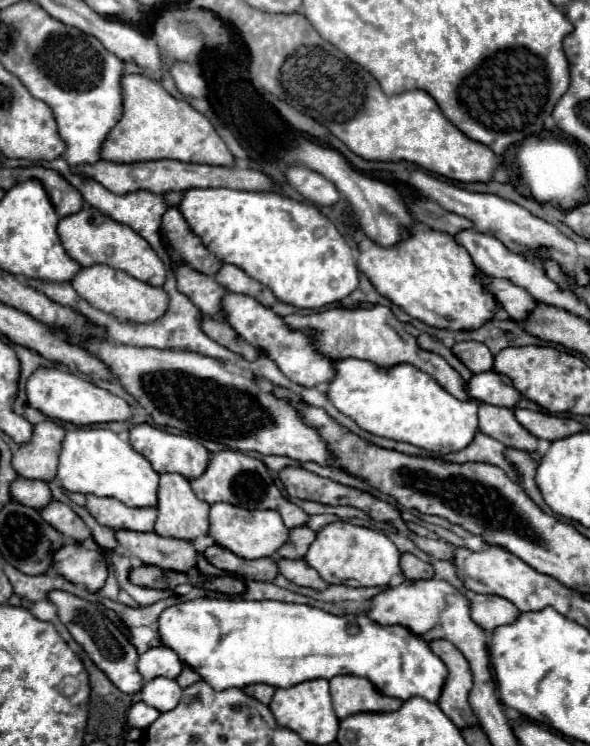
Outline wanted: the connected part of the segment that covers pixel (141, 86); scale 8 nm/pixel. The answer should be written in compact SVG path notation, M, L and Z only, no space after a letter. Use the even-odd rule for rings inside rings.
M124 75L124 115L104 141L102 159L112 163L138 163L156 159L176 159L184 163L202 163L234 167L236 159L212 123L188 101L172 97L158 81L142 75Z

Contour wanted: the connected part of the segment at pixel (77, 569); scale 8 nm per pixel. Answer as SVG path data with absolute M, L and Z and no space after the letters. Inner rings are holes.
M64 545L60 551L56 551L52 567L70 583L86 585L92 593L102 589L108 577L106 557L98 547L92 545Z

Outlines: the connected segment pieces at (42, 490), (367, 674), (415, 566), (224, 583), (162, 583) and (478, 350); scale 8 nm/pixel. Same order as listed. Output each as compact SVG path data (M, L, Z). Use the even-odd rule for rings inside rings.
M18 477L16 483L12 483L12 499L40 511L52 503L52 493L48 483L44 481L30 481Z
M194 599L168 607L158 619L158 633L166 647L180 655L216 691L266 683L272 687L292 687L310 679L332 679L336 675L356 675L368 679L380 693L408 701L422 697L438 703L448 669L430 645L402 625L378 625L366 615L332 615L310 605L282 601L240 601L240 599Z
M404 553L400 559L400 567L402 567L402 573L406 575L406 579L416 581L416 579L432 579L434 577L434 567L430 563L416 559L416 555Z
M208 577L202 581L202 587L224 595L242 595L246 591L246 585L236 577Z
M142 565L138 569L132 569L130 571L130 581L134 585L152 587L152 589L174 589L176 587L168 573L160 571L158 567L152 567L152 565Z
M462 341L462 343L456 343L452 351L472 373L484 373L494 369L494 355L484 343Z

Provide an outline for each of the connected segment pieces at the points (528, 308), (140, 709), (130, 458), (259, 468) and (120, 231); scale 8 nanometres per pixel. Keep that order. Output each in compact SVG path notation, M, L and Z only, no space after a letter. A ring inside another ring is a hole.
M486 277L486 285L486 291L490 291L498 299L498 303L514 321L526 321L536 309L536 299L532 299L532 295L528 295L528 291L524 291L522 287L508 283L508 279Z
M138 701L130 707L128 711L128 725L130 727L136 727L136 729L146 729L150 727L156 719L160 717L160 713L154 709L154 707L148 707L146 703Z
M84 427L66 431L56 477L62 489L70 493L94 493L96 497L114 497L126 507L158 505L160 475L152 469L150 461L144 455L132 449L132 445L126 439L108 429Z
M240 451L214 453L206 473L200 479L192 481L192 489L196 491L198 499L202 499L210 505L222 501L222 503L230 503L236 507L244 507L244 509L276 509L276 511L280 511L284 525L288 529L304 527L308 523L308 515L300 507L296 507L294 503L290 503L288 499L282 497L280 489L274 485L272 477L270 477L266 465L260 459L254 459Z
M82 209L76 215L60 219L58 235L66 253L80 267L92 267L96 263L102 263L154 287L162 287L166 281L166 269L158 259L158 255L154 253L154 249L148 245L148 241L142 239L138 233L134 233L130 227L116 223L106 215L100 215L96 209Z

